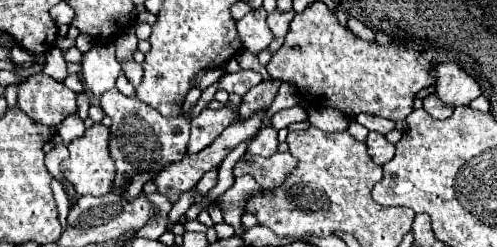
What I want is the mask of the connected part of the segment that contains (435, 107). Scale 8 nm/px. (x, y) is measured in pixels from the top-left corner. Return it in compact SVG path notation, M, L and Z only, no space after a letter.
M434 93L424 99L424 109L426 109L434 119L448 119L448 117L452 115L452 111L454 111L452 107L446 107Z

